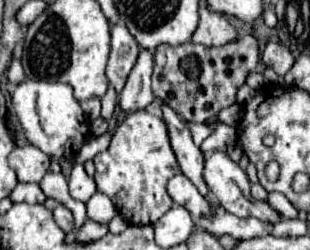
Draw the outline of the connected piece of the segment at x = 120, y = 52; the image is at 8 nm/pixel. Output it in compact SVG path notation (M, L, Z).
M113 24L111 26L111 44L109 44L109 62L107 62L107 78L113 84L113 88L117 90L117 94L121 94L125 80L129 76L131 66L137 60L139 54L139 44L137 40L129 34L125 24Z

